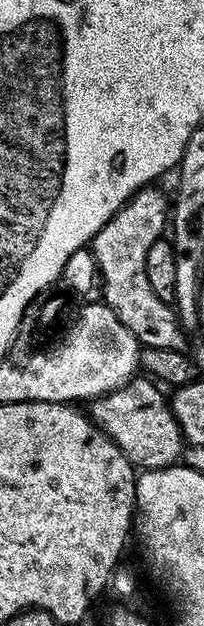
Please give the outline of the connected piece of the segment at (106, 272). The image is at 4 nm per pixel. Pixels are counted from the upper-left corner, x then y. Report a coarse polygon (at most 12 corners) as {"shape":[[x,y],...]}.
{"shape":[[144,187],[92,238],[102,301],[145,347],[184,351],[146,253],[170,199]]}

